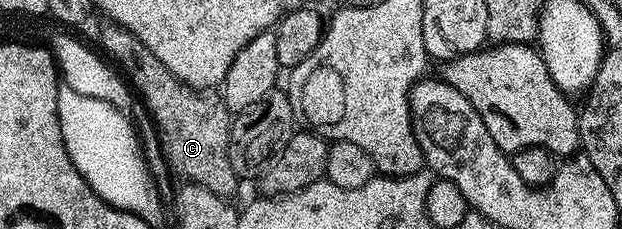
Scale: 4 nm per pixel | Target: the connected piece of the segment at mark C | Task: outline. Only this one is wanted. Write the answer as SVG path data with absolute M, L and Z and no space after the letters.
M106 23L102 29L102 49L101 52L115 66L120 67L121 72L128 78L133 92L139 98L142 96L142 101L146 104L151 119L154 120L154 129L158 132L158 145L162 148L167 163L189 184L199 185L216 195L229 198L230 192L240 184L240 178L234 173L229 162L228 145L232 113L227 109L221 96L214 91L193 89L185 81L176 79L176 75L172 75L172 71L168 71L168 67L164 67L164 63L160 63L160 59L156 59L156 55L152 55L148 47L144 47L144 43L140 43L140 39L136 39L132 31L128 31L122 25Z

